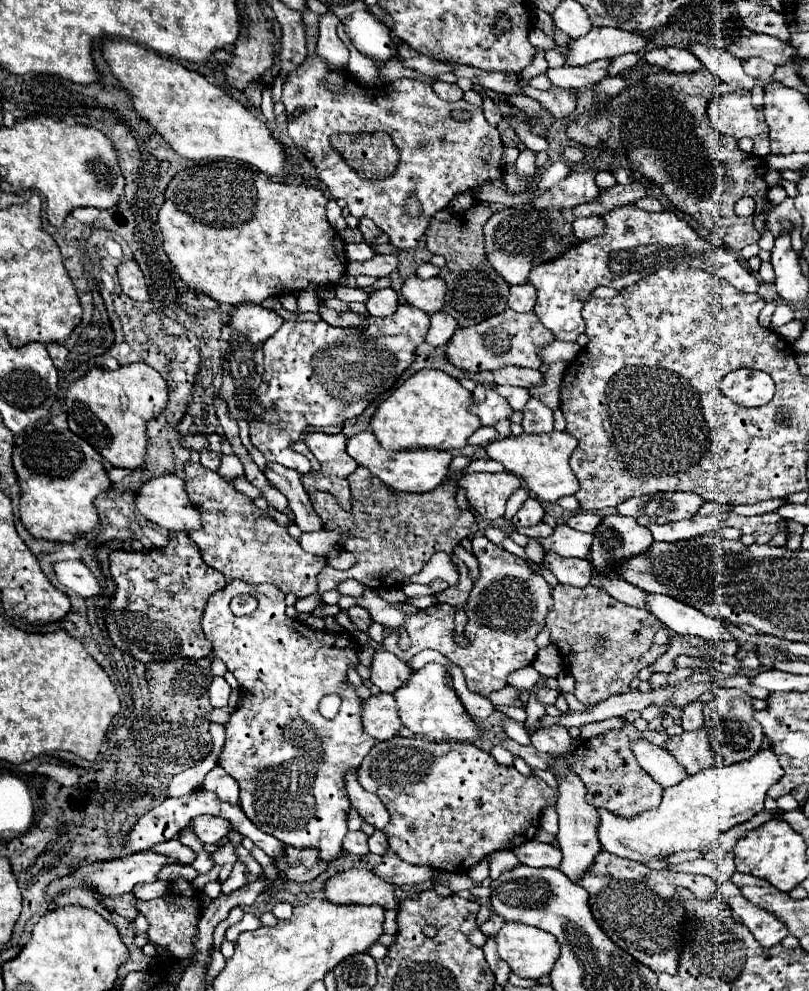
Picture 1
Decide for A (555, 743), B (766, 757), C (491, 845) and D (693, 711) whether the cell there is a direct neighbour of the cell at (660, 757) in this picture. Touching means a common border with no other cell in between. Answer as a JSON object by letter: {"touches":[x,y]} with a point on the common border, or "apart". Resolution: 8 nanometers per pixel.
{"A":"apart","B":{"touches":[677,783]},"C":"apart","D":"apart"}

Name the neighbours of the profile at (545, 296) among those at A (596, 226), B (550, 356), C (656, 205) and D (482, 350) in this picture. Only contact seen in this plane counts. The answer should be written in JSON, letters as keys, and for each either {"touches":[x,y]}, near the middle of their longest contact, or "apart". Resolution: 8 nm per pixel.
{"A":{"touches":[596,235]},"B":{"touches":[564,340]},"C":{"touches":[646,210]},"D":{"touches":[542,324]}}

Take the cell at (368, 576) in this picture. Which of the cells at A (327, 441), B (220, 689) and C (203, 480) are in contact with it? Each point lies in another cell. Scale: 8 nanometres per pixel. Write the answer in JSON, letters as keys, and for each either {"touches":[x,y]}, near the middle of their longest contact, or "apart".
{"A":{"touches":[335,497]},"B":"apart","C":{"touches":[316,578]}}

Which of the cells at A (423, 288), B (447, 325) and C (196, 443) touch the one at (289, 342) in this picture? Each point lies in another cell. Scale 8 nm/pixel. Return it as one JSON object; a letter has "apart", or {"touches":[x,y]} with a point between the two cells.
{"A":{"touches":[418,308]},"B":{"touches":[428,328]},"C":"apart"}

